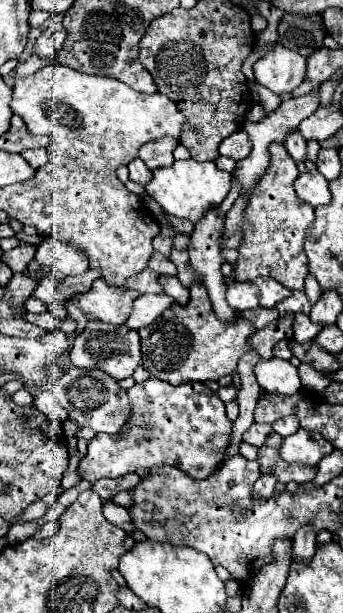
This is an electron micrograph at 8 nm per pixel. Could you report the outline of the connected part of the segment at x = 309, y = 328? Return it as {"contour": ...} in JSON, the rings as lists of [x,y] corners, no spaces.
{"contour":[[[299,311],[299,313],[295,315],[295,327],[293,327],[295,335],[293,335],[293,337],[295,337],[299,343],[305,343],[305,341],[315,339],[321,329],[323,329],[323,325],[321,325],[321,323],[313,323],[307,313],[301,313],[301,311]]]}

